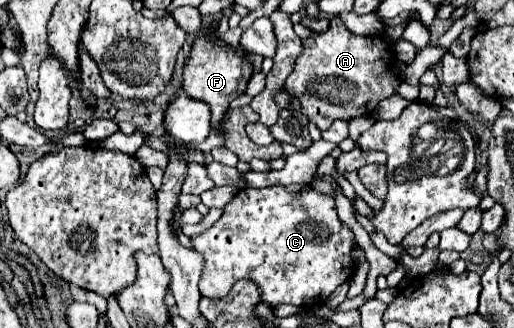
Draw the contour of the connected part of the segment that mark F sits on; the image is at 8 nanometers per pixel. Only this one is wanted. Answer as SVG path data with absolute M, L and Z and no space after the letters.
M197 37L191 49L191 55L185 63L183 69L183 89L191 99L203 101L209 105L211 109L211 129L219 129L221 121L229 109L229 103L233 99L237 99L239 95L245 93L247 81L253 73L251 65L247 61L239 61L241 55L237 49L229 47L229 45L211 45L211 41L207 41L205 37Z

